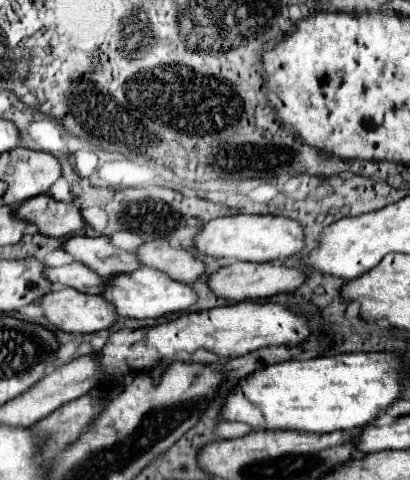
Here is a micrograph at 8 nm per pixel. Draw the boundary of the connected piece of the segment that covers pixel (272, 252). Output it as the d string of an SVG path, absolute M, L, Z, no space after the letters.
M230 215L208 221L194 243L202 255L238 261L284 261L304 249L304 227L284 215Z

